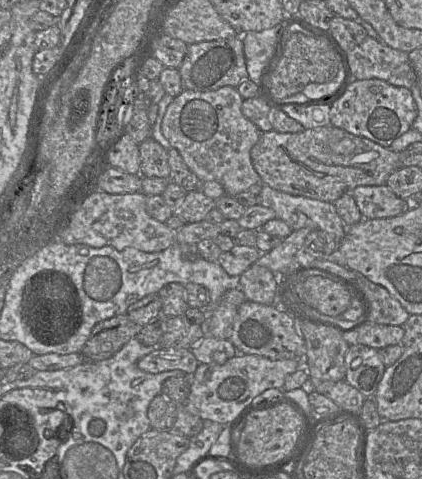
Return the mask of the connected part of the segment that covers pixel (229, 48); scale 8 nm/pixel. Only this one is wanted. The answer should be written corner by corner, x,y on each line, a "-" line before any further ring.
242,35
188,45
179,72
184,89
205,92
217,90
224,86
237,88
241,81
249,78

